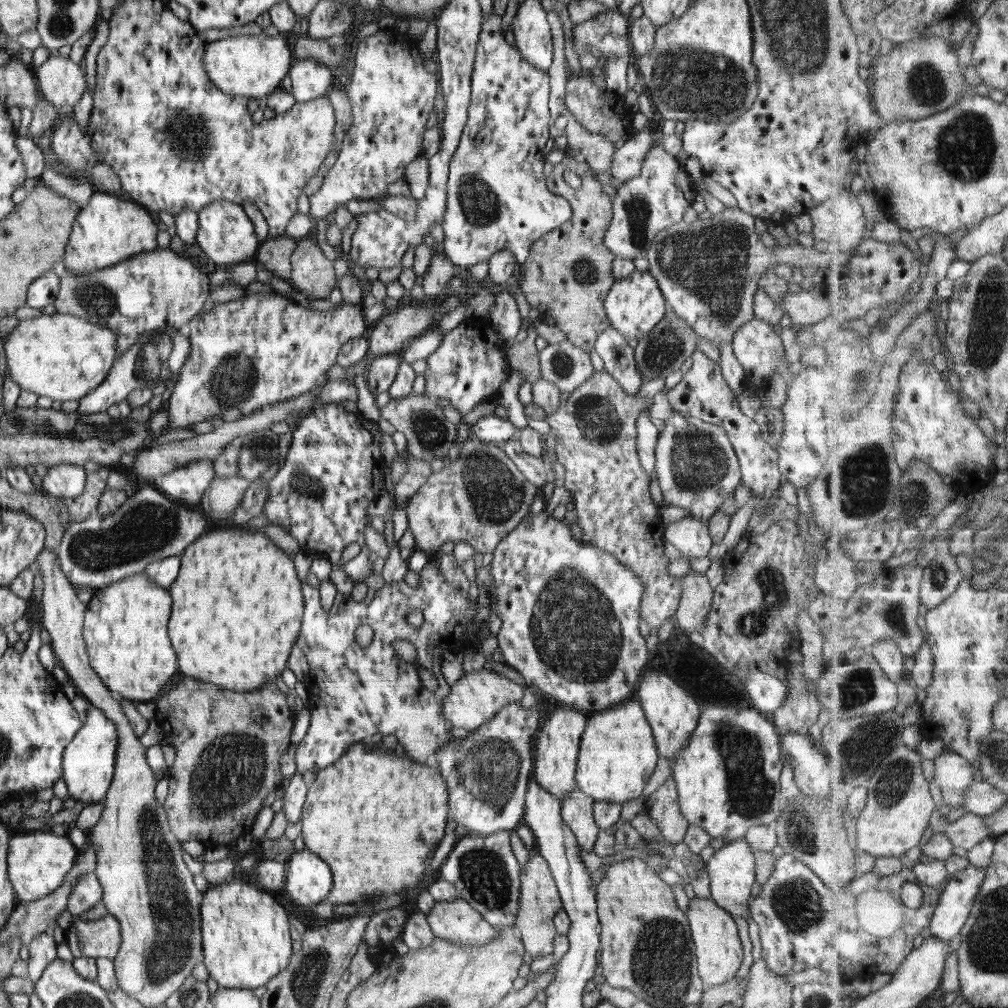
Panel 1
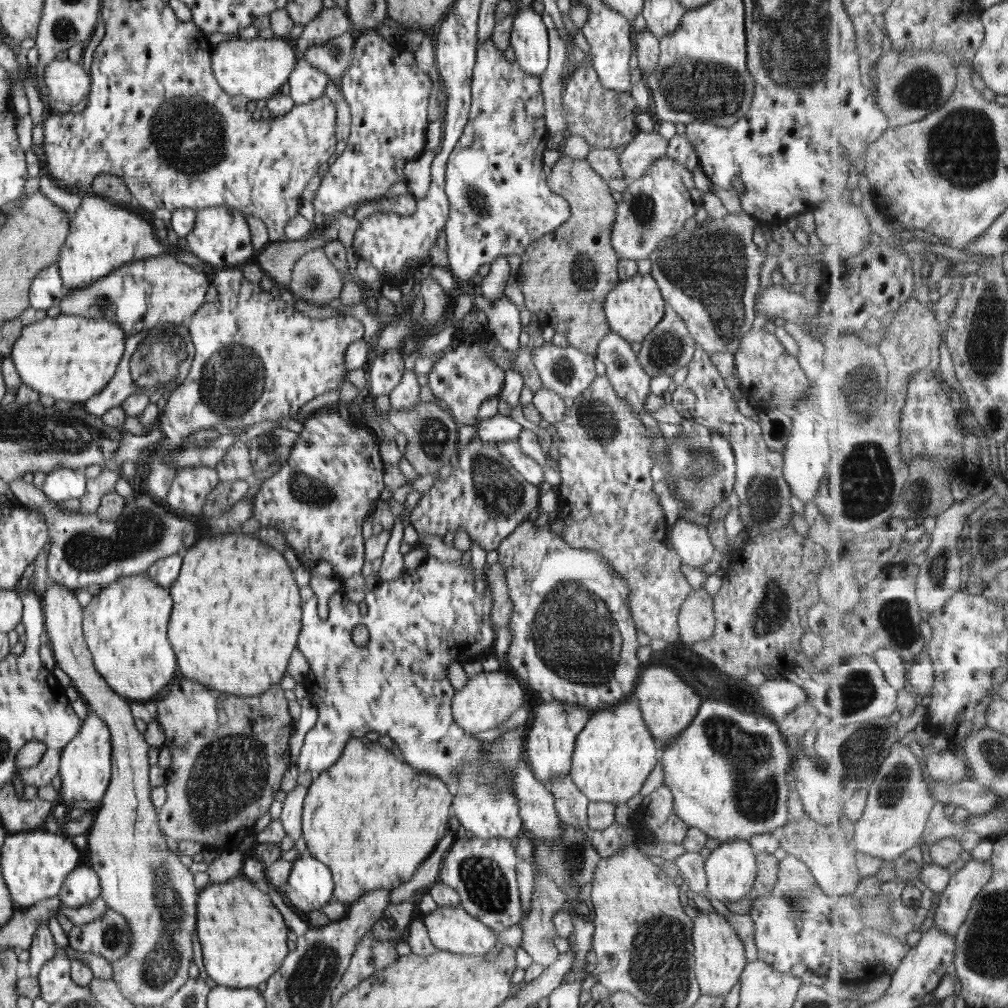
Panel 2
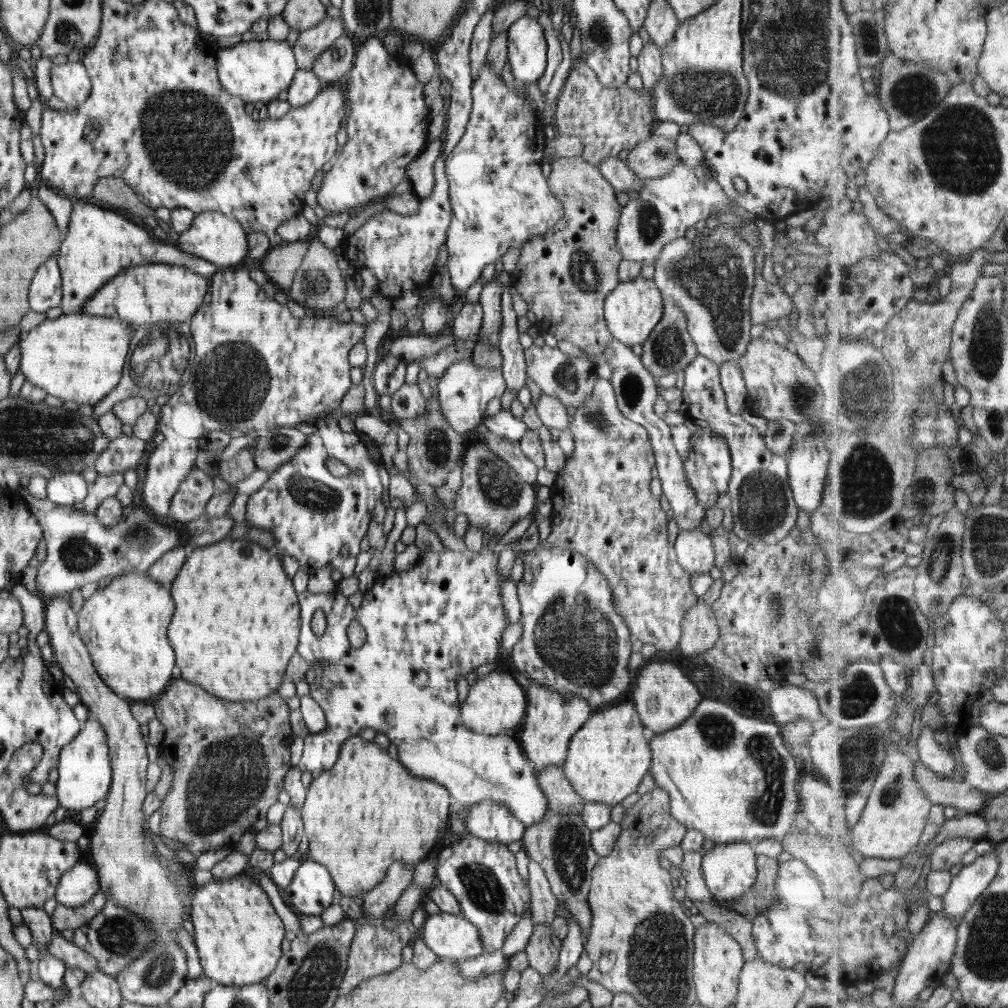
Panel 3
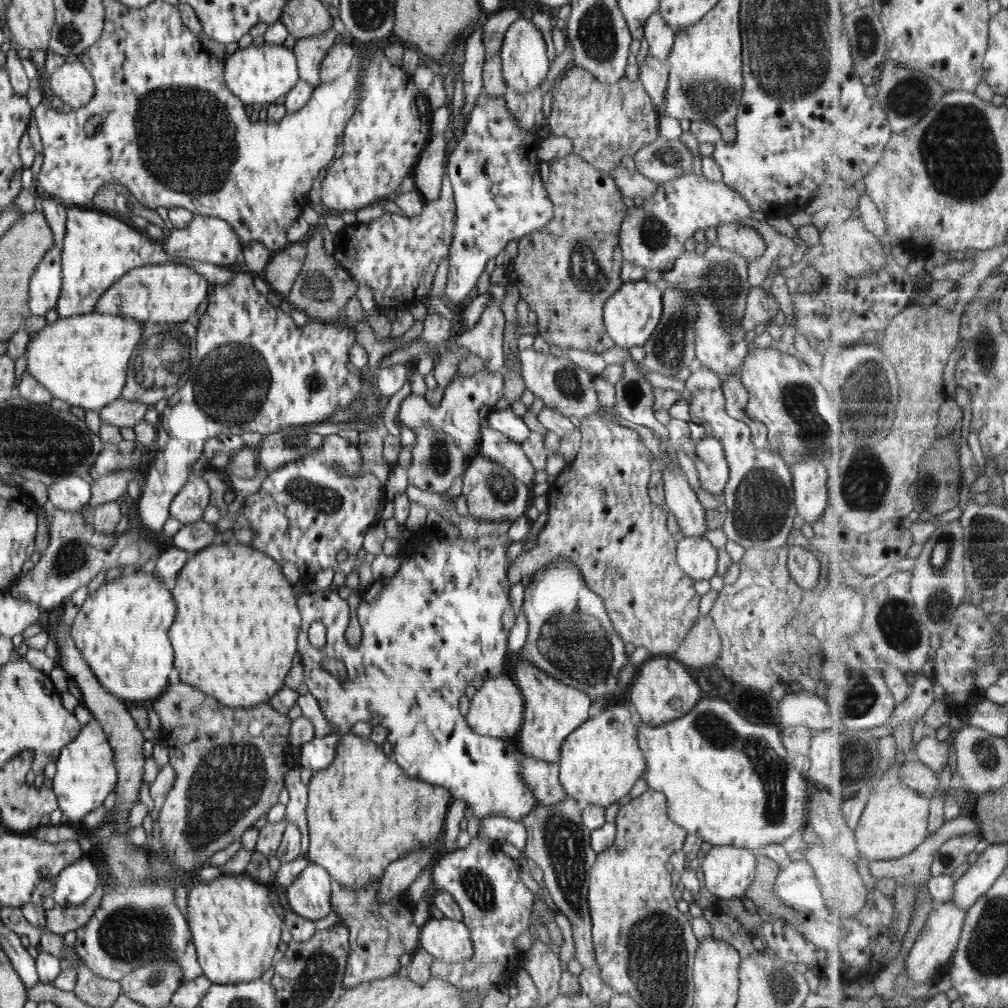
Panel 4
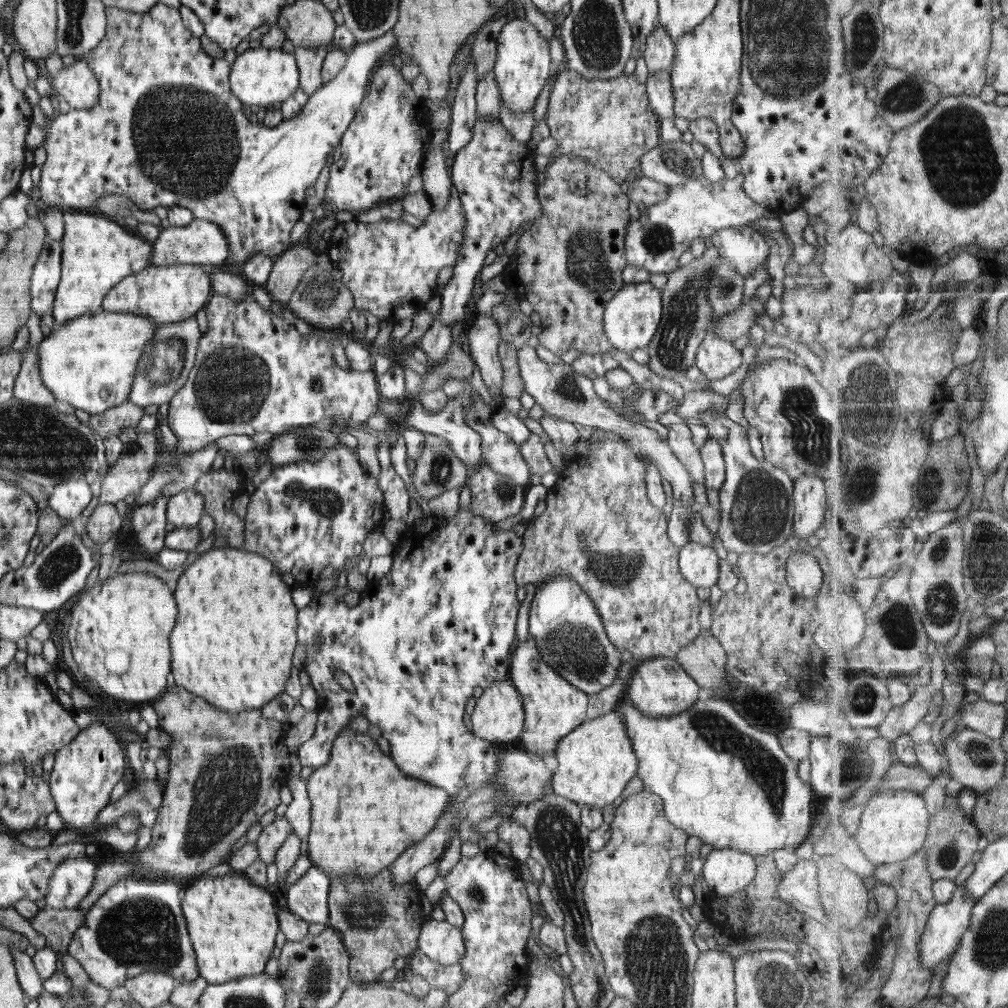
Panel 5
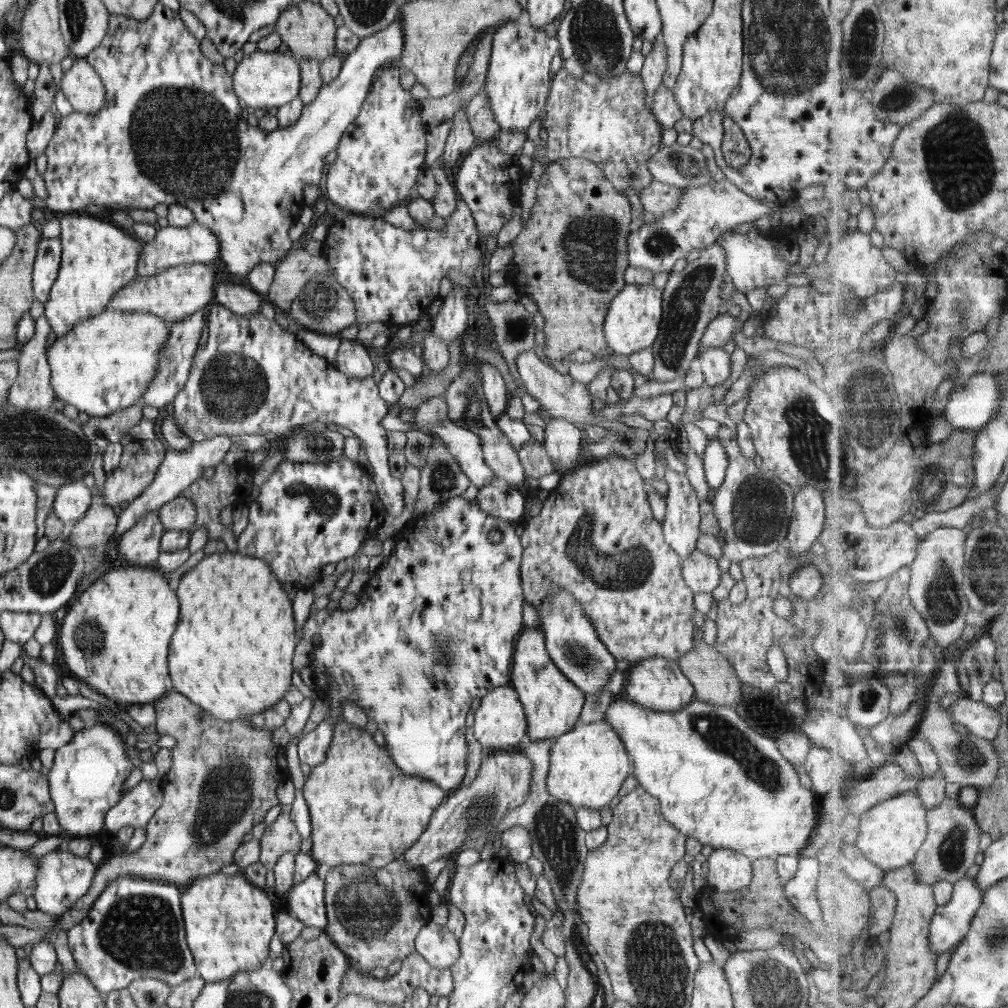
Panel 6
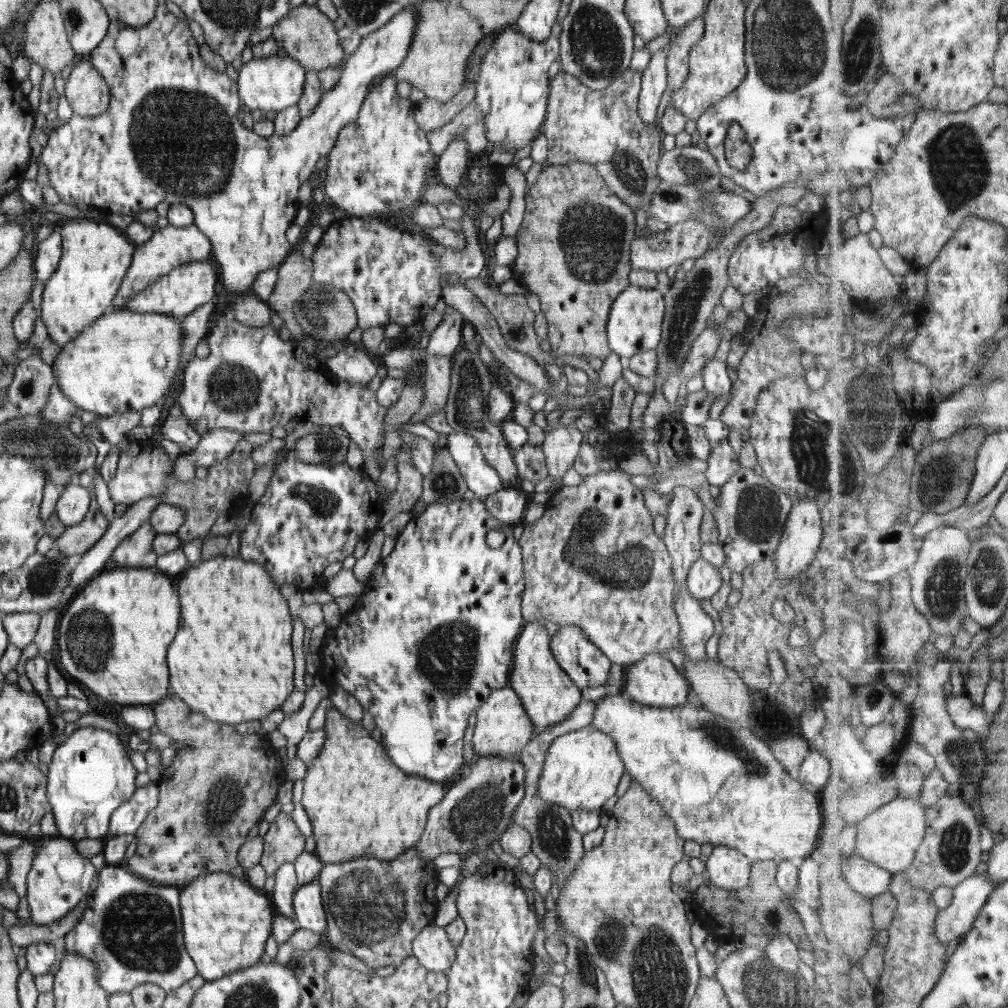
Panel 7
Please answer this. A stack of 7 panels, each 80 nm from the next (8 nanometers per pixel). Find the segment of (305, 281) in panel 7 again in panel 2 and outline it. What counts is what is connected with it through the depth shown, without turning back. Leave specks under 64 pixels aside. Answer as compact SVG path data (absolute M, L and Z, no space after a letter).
M324 236L318 239L270 242L258 253L258 264L275 284L288 287L291 284L293 268L300 256L313 248L324 246Z

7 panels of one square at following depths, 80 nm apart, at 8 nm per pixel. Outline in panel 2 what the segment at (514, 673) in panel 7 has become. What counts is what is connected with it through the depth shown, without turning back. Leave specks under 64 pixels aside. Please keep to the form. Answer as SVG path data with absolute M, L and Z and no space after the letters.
M539 696L537 700L531 702L530 710L534 716L527 730L523 748L526 762L536 780L549 786L554 778L570 774L576 737L582 732L584 725L592 715L590 710L584 706L547 698L543 700L543 697Z

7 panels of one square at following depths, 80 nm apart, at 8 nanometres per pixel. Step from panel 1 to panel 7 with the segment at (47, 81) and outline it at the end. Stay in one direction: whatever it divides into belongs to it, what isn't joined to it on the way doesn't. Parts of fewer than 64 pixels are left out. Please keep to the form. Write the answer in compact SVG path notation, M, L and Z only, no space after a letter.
M84 58L77 59L65 81L65 96L73 114L90 117L106 112L111 97L105 78Z

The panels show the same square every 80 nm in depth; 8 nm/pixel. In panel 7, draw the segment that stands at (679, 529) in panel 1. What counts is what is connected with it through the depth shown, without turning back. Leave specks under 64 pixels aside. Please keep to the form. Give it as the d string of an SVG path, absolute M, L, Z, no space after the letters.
M697 558L688 571L686 584L694 598L707 600L720 590L723 581L713 564L703 558Z

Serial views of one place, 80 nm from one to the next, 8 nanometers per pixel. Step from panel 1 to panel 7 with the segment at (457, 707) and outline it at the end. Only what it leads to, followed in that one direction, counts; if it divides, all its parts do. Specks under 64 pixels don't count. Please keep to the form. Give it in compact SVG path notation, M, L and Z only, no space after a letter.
M510 686L493 691L477 709L477 714L473 734L476 757L518 758L524 746L532 740L535 726L526 714L520 698Z

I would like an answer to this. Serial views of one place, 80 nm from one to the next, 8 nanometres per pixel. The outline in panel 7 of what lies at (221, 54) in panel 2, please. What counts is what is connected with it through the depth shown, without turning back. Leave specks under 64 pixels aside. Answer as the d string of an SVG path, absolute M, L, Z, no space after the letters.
M277 54L266 58L253 57L239 70L236 82L239 103L250 109L261 110L265 116L273 116L299 103L305 87L306 74L307 70L297 60L290 57L283 58Z

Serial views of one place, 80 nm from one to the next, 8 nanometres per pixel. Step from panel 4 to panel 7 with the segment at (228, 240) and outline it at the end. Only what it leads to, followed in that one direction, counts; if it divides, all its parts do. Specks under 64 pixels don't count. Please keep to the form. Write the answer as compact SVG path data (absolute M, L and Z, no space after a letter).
M171 225L166 228L158 229L150 237L150 240L140 245L135 245L133 257L124 275L124 280L120 284L120 290L116 294L116 298L112 301L110 308L107 312L124 311L126 310L125 304L138 294L140 291L150 287L158 278L166 276L173 268L182 264L206 261L212 256L212 245L210 239L202 235L200 229L195 225L188 227L174 227Z

